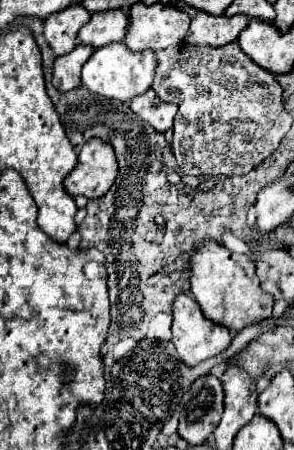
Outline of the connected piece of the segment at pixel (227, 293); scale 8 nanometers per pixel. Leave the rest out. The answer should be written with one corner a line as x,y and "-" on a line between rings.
215,241
201,243
197,251
193,251
189,283
191,295
201,305
203,315
207,315
207,319
219,325
235,327
237,331
241,331
245,325
251,325
259,317
261,319
271,317
273,299
259,287
255,263
251,263
247,255
233,253

